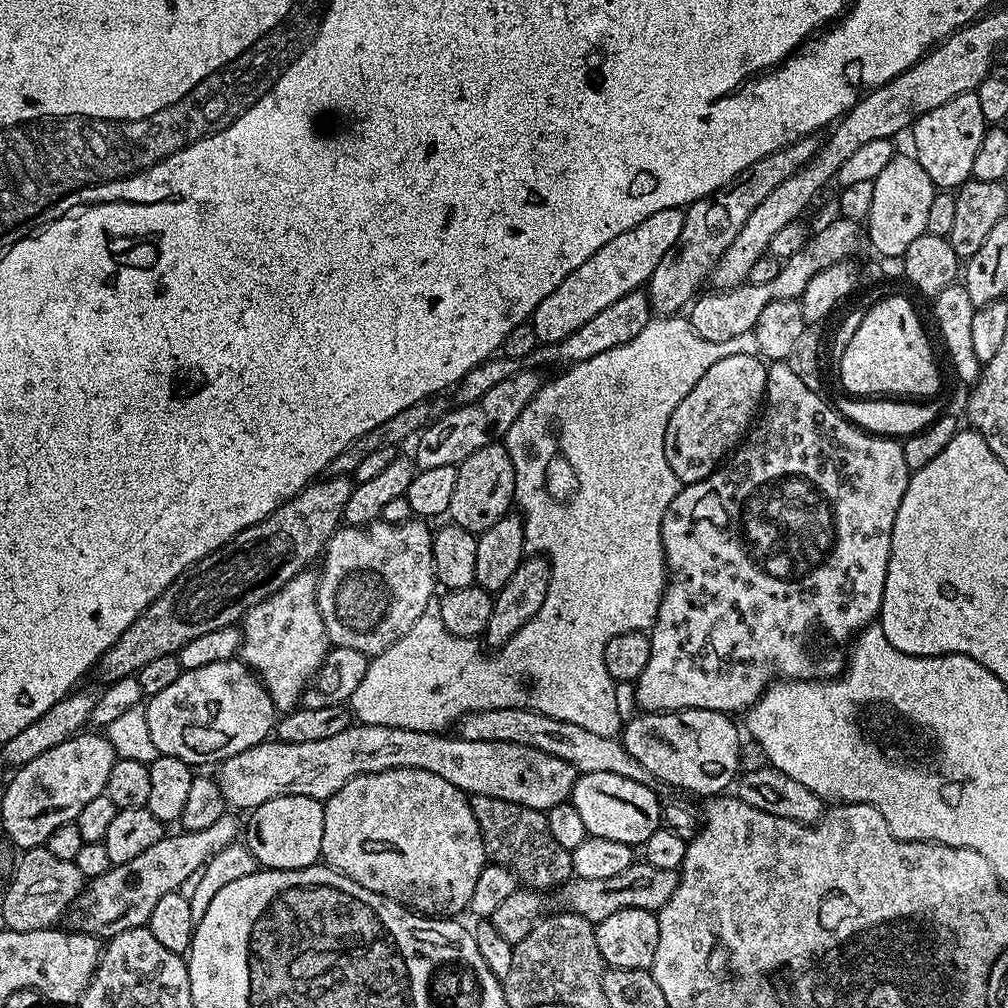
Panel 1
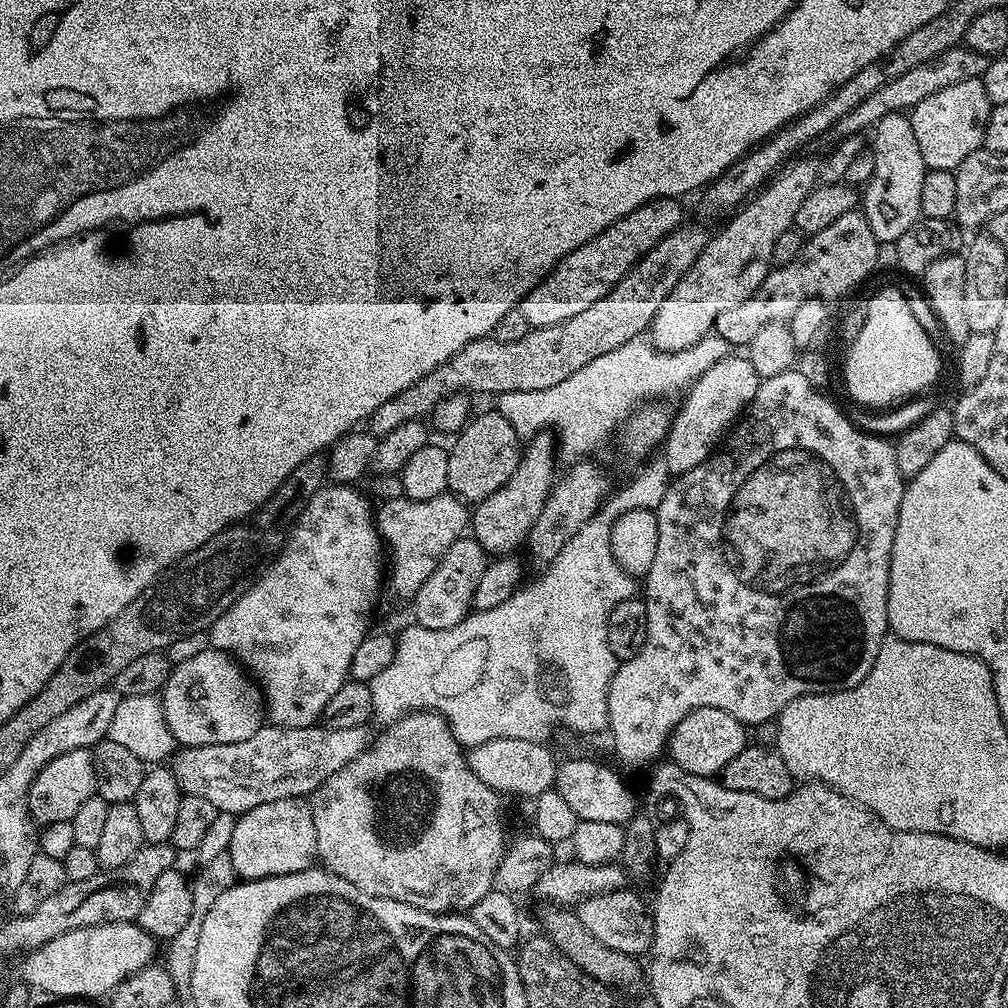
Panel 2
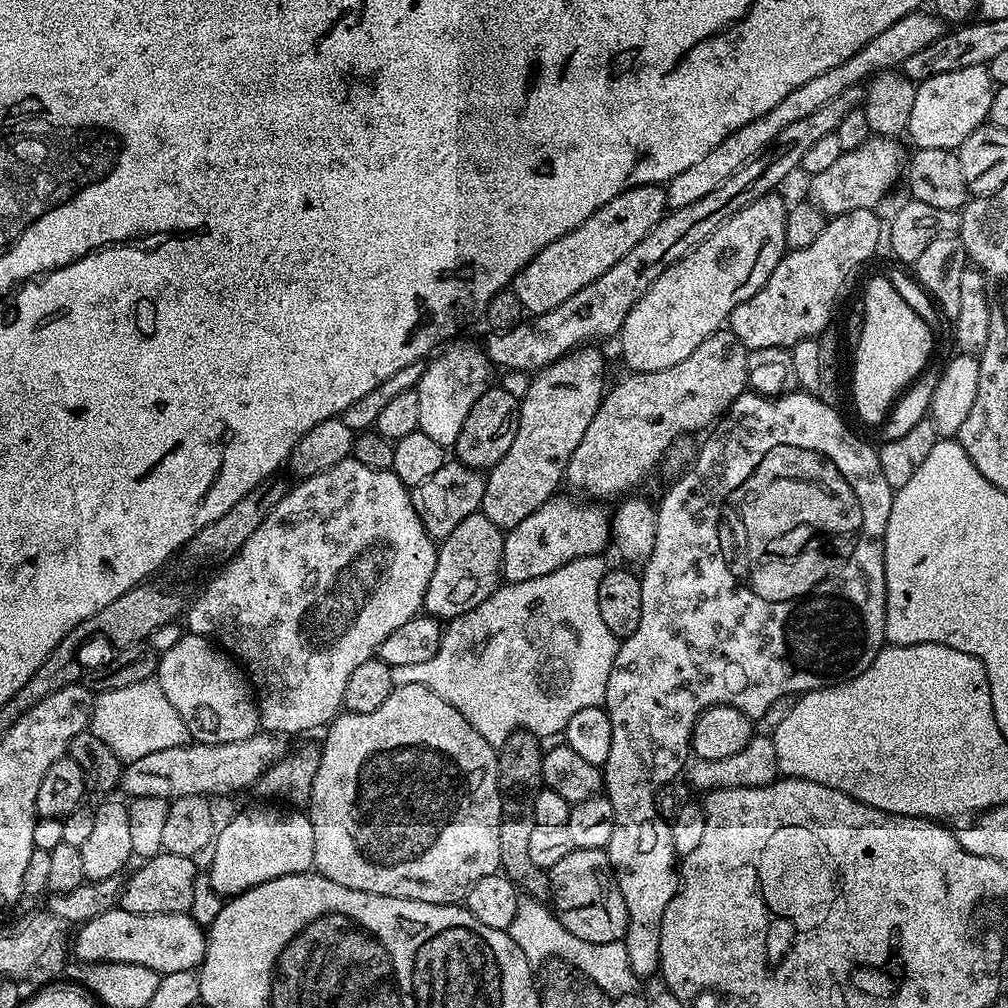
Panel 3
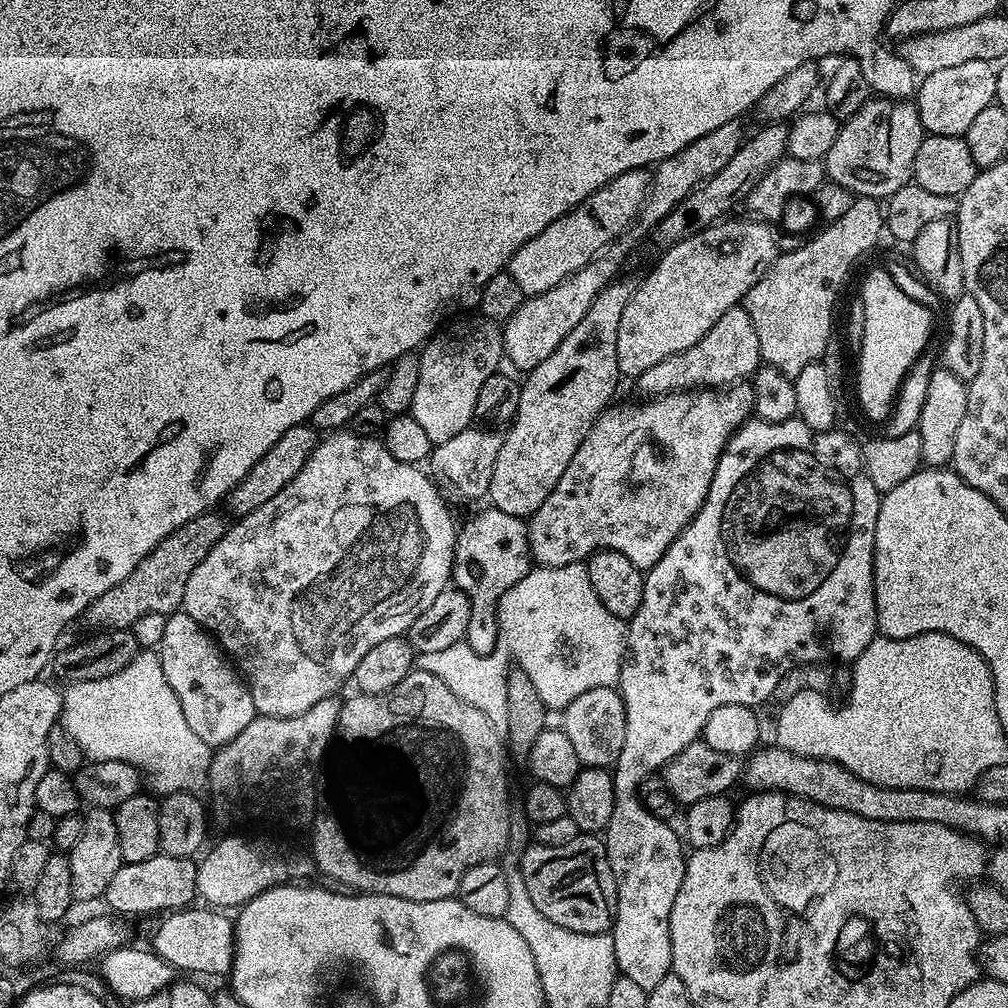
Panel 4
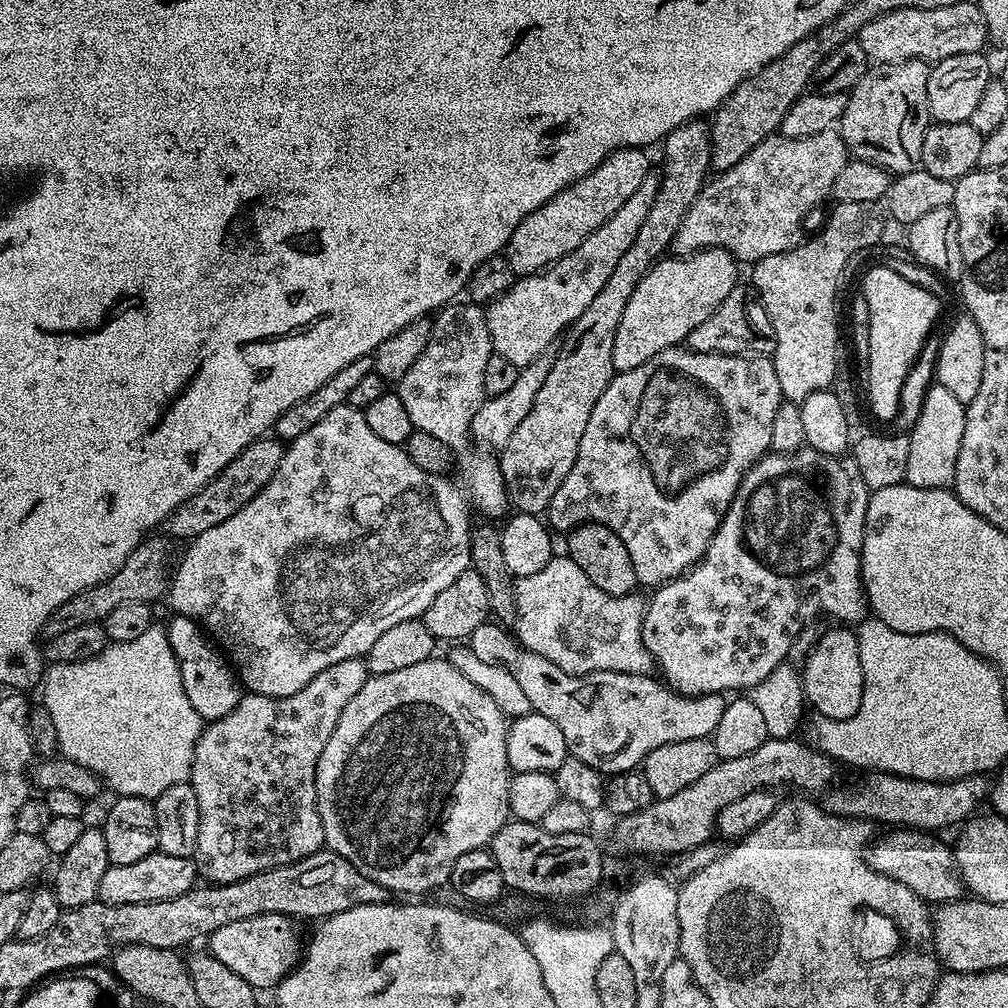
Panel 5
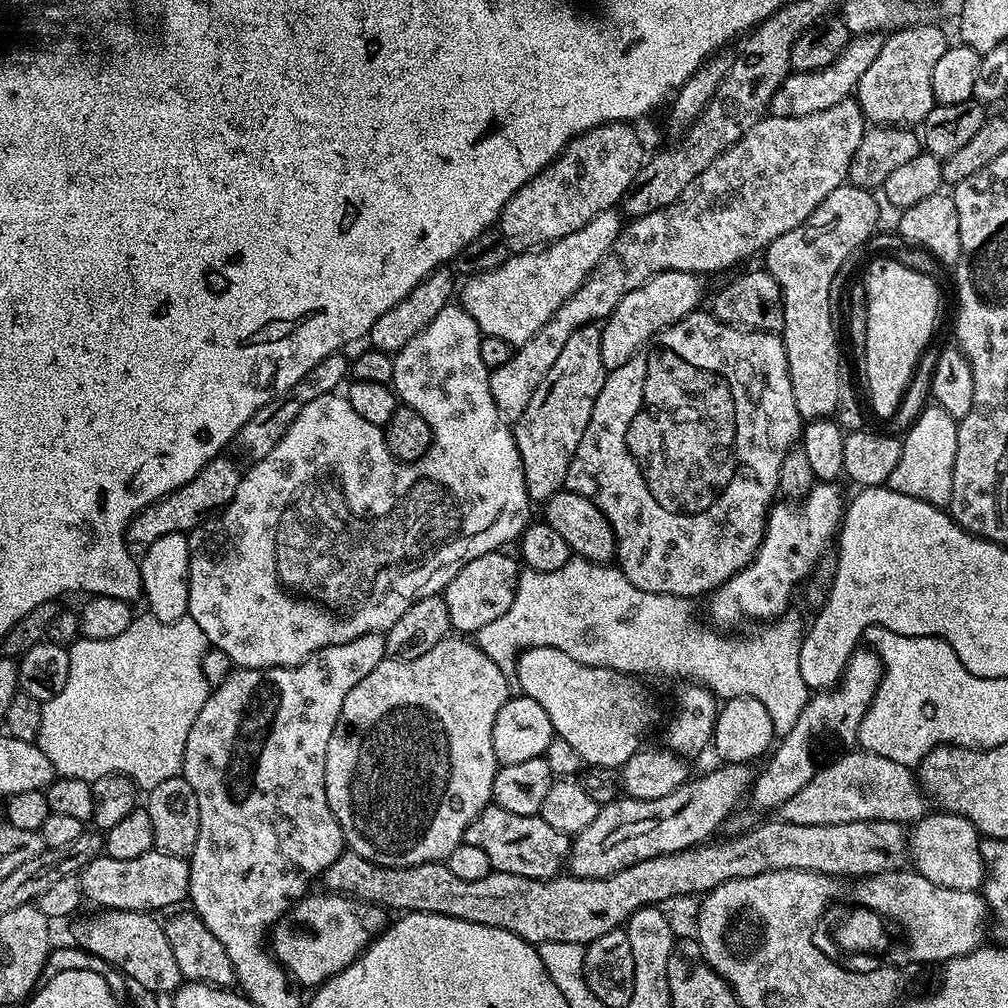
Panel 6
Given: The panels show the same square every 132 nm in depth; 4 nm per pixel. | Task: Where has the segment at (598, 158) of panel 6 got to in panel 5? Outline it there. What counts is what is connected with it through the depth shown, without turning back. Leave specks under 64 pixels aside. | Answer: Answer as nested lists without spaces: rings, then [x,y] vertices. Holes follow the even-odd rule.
[[[619,148],[610,153],[589,176],[578,178],[578,182],[554,194],[550,202],[522,218],[522,222],[514,226],[514,234],[510,234],[506,249],[508,265],[516,271],[517,277],[531,276],[533,272],[547,268],[582,246],[582,242],[590,238],[602,222],[610,219],[622,202],[638,190],[638,186],[642,186],[650,174],[648,154],[642,148]]]

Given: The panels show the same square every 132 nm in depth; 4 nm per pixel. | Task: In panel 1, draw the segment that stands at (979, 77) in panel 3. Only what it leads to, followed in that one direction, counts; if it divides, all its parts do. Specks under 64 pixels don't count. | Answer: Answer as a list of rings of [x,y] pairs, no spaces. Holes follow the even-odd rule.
[[[975,92],[958,94],[950,102],[942,102],[922,118],[918,118],[910,129],[914,155],[917,162],[930,174],[932,183],[940,190],[955,190],[972,179],[974,154],[978,154],[978,145],[982,143],[986,123],[982,116],[981,103]]]

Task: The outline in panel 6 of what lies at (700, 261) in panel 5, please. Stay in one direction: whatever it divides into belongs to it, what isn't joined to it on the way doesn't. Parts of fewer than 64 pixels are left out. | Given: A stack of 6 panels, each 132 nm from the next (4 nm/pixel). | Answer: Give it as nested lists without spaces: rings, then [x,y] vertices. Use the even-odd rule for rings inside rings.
[[[659,272],[642,286],[630,290],[630,294],[626,294],[626,298],[614,306],[600,328],[602,366],[606,370],[622,366],[641,351],[652,336],[697,311],[701,307],[700,299],[704,296],[704,284],[700,280],[703,279],[694,272]]]

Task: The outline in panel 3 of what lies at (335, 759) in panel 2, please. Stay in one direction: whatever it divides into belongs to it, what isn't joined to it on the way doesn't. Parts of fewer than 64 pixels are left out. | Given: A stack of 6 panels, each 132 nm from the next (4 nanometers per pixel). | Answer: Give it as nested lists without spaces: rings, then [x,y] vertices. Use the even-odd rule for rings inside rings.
[[[260,730],[244,741],[225,744],[189,742],[170,750],[158,750],[137,760],[127,761],[120,773],[119,791],[131,798],[162,798],[174,801],[183,796],[228,796],[231,792],[251,789],[260,775],[282,755],[279,735]]]

